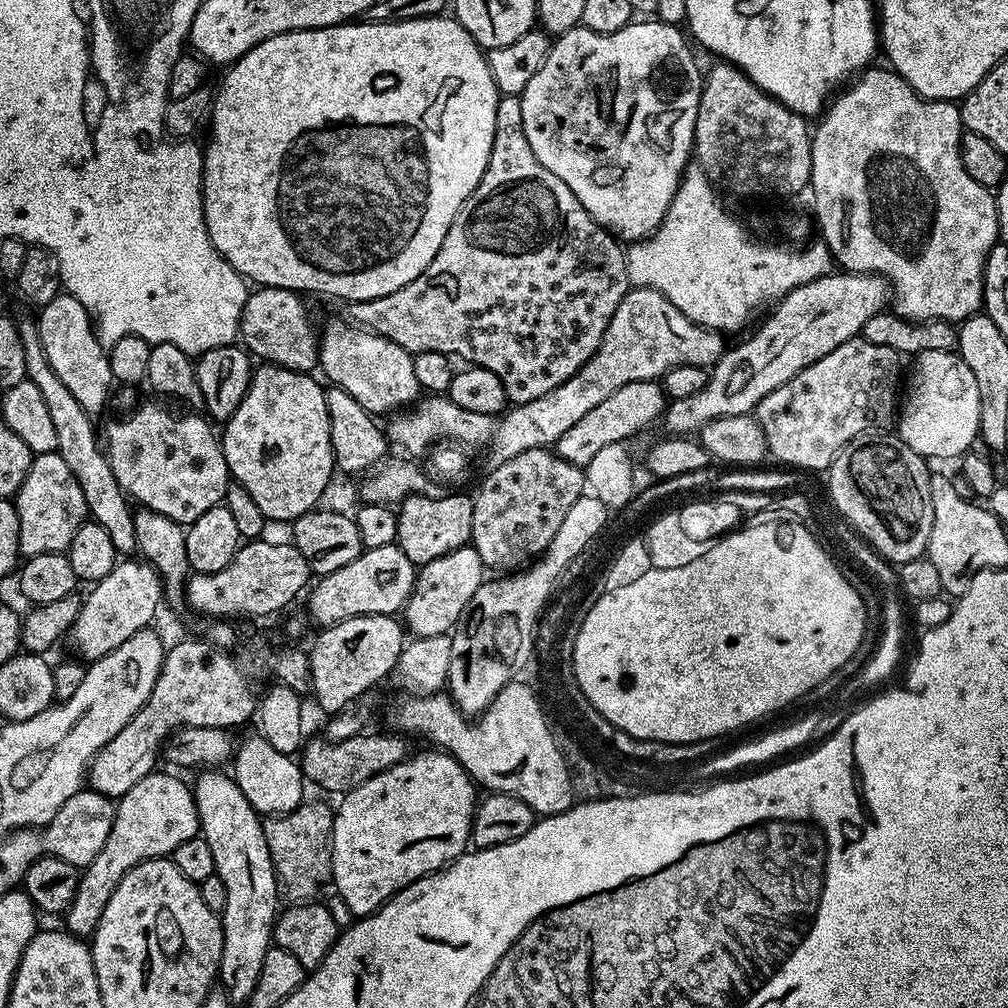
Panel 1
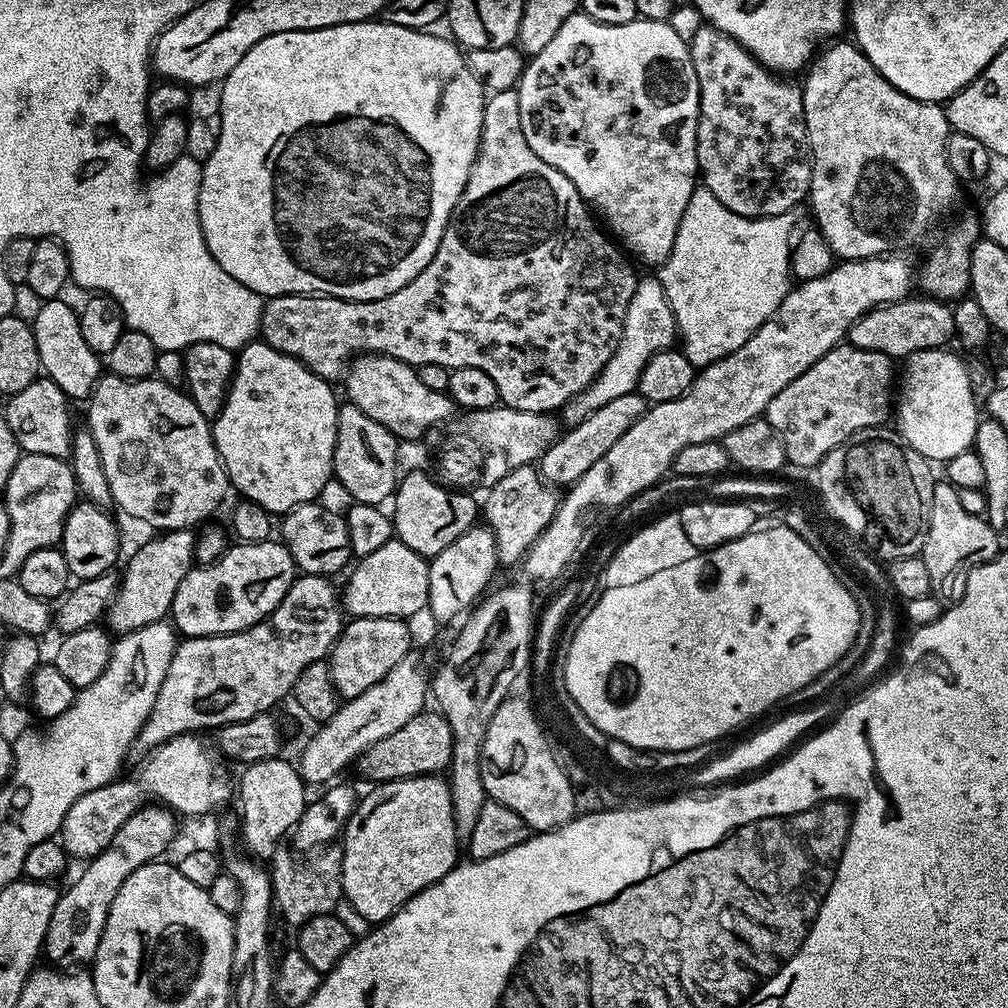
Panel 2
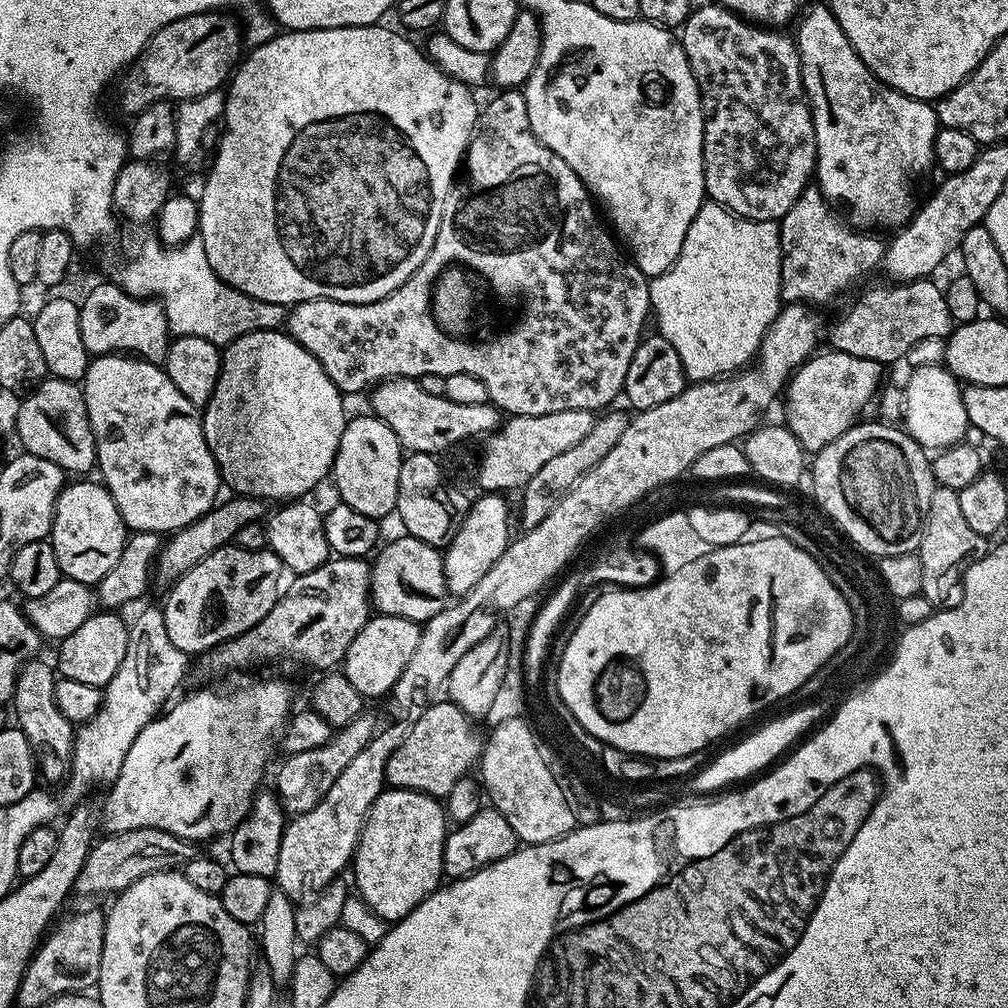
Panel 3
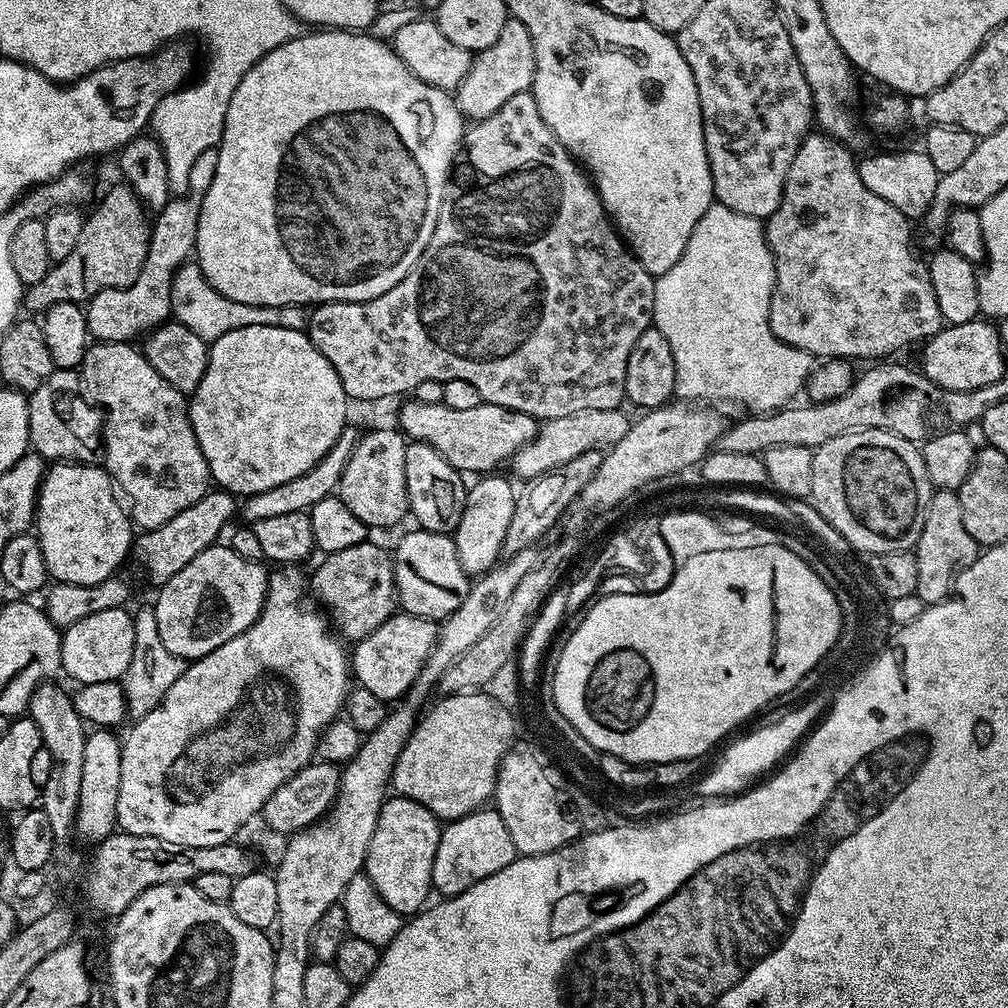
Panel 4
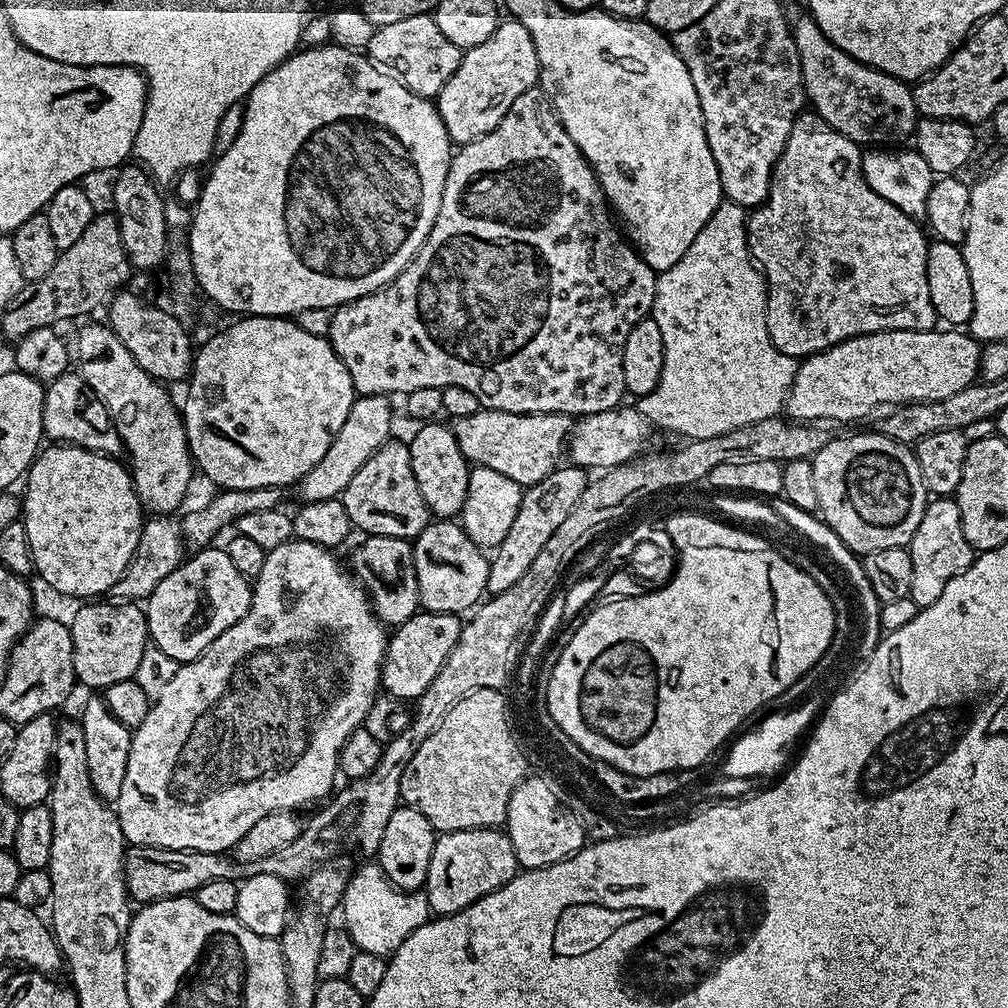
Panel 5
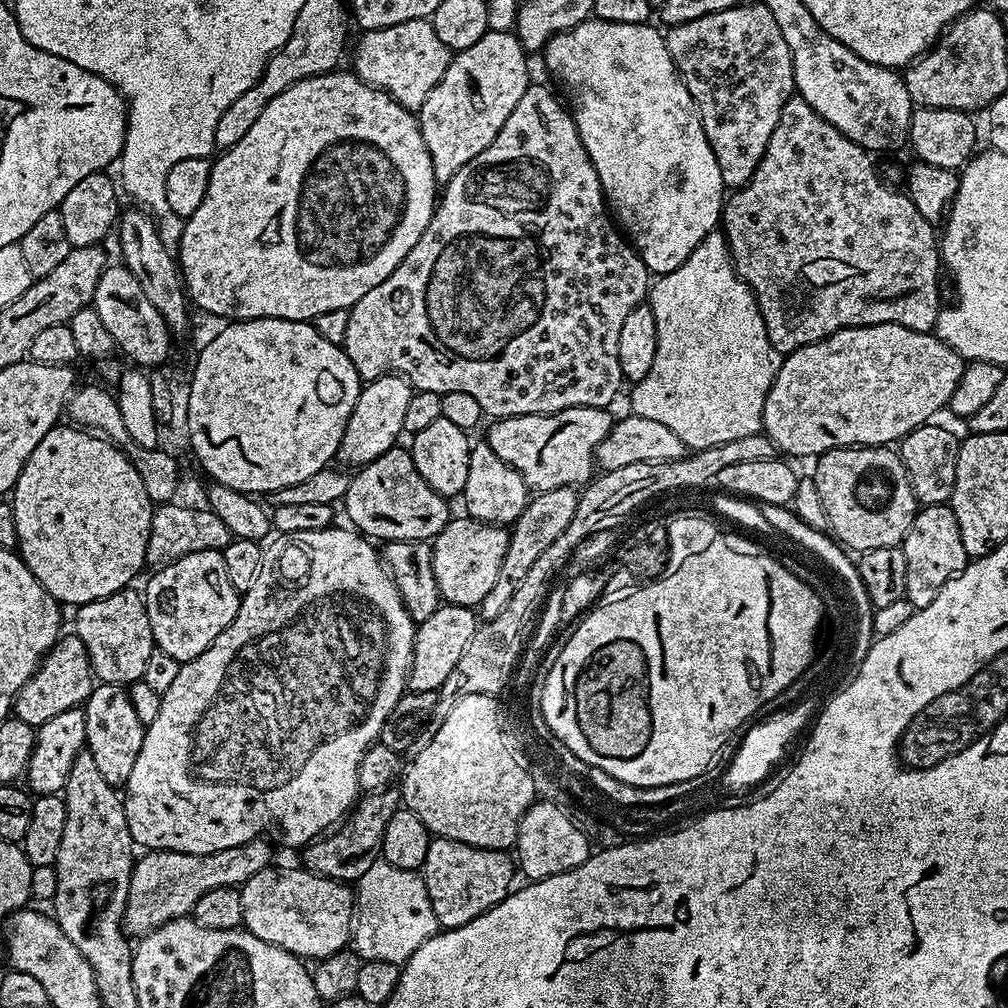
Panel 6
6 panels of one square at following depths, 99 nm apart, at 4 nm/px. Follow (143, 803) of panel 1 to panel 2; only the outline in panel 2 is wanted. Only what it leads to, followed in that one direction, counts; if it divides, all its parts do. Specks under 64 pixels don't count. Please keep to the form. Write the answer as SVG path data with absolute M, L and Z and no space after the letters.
M146 804L126 820L115 841L109 844L106 850L102 850L98 855L83 865L80 877L60 892L58 902L54 906L54 914L50 914L50 926L46 930L44 947L42 949L45 957L49 956L51 963L61 970L72 970L77 966L87 965L96 959L98 942L102 938L102 930L106 926L106 918L110 914L110 905L114 902L114 894L118 894L118 886L134 874L143 864L151 864L172 844L172 839L177 839L178 820L171 809L160 804Z

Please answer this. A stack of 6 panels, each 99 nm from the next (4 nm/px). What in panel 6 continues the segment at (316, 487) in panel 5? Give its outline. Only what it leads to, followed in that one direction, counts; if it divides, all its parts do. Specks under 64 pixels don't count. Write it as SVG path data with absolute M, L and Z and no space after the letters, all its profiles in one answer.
M395 374L367 381L361 387L354 410L346 422L338 453L339 463L344 466L363 466L386 454L386 450L397 447L399 440L396 439L404 432L404 417L413 391L412 385L403 376Z

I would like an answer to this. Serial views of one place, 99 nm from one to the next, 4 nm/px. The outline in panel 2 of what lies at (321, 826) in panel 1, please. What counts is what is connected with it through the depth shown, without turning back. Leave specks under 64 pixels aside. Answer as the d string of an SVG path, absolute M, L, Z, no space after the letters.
M328 846L317 851L309 864L300 864L301 857L291 847L277 847L270 859L272 877L272 899L275 909L284 915L284 920L293 926L310 922L310 918L331 916L335 913L340 901L344 899L342 886L343 847Z

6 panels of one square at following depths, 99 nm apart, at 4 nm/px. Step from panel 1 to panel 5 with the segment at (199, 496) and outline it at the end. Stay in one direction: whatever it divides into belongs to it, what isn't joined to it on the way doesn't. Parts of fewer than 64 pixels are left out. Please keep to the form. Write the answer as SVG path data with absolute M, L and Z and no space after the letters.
M107 323L88 324L80 332L76 344L74 340L74 356L80 359L78 374L94 390L97 398L106 406L112 416L114 426L118 430L120 440L124 444L124 452L128 456L132 474L131 484L135 486L140 503L152 514L172 514L175 508L184 500L188 487L192 484L194 461L192 452L188 449L188 439L184 429L184 418L181 409L172 401L172 396L167 392L165 385L146 374L138 362L134 362L134 354L118 342L118 334L109 328Z

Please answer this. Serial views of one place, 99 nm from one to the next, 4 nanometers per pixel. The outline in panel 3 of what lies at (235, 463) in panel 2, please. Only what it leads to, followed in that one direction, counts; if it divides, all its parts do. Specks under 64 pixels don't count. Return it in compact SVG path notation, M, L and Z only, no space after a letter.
M273 330L271 332L247 332L242 338L238 338L233 344L227 345L223 349L220 358L220 373L218 374L218 386L214 386L214 394L210 402L203 405L202 415L204 418L204 433L206 434L206 446L214 454L216 464L220 468L220 478L225 485L232 487L233 493L241 496L256 496L265 502L271 500L280 500L276 502L296 502L307 494L311 488L316 488L325 479L329 479L332 471L332 463L338 454L338 442L342 438L342 430L346 423L344 416L345 397L336 389L334 382L322 370L318 358L310 354L297 342L289 336L287 331Z

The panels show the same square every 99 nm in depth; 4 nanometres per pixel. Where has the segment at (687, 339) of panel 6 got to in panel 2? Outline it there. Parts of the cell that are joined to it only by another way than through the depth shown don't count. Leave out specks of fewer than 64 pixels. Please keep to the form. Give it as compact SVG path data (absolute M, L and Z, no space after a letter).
M698 186L690 194L674 246L666 262L659 265L658 279L676 315L679 335L688 339L688 361L698 370L708 364L716 364L738 350L738 346L746 343L762 322L778 310L790 287L794 233L801 227L798 213L793 210L773 216L743 216L734 214L734 210L726 210L726 206L722 206L708 188Z

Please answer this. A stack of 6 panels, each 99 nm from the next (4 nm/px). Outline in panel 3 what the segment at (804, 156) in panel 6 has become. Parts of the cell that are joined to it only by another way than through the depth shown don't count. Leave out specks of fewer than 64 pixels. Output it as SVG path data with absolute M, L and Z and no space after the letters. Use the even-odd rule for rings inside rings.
M809 186L802 190L802 194L798 198L798 202L794 202L794 206L790 206L790 210L778 221L780 225L780 249L782 250L782 270L780 271L780 298L784 304L807 304L809 306L821 306L820 304L828 304L835 298L839 292L844 292L863 272L868 272L871 268L879 269L884 259L885 241L879 240L879 235L869 234L864 230L857 230L851 223L839 220L835 216L833 205L825 200L824 195L820 193L819 187ZM935 279L909 280L907 282L883 282L877 288L868 288L860 300L852 304L852 309L832 328L831 347L837 352L854 354L854 358L870 358L882 366L900 360L915 344L923 340L940 340L951 336L954 321L947 306L945 289L935 284Z

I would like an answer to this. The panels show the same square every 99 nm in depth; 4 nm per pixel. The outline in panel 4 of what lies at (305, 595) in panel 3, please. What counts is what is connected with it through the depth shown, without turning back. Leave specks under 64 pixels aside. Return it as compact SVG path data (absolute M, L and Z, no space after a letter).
M365 542L350 546L350 550L327 553L324 561L317 566L316 573L310 576L311 595L326 609L335 631L348 642L374 634L382 622L398 611L393 553L389 549L387 552L380 544L372 543Z

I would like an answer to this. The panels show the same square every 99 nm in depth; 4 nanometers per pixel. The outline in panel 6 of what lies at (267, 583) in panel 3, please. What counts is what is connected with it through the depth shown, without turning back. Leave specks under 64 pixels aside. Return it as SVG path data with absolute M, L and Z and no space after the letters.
M223 551L186 554L155 569L151 575L142 595L155 647L181 662L198 658L234 622L240 609L241 593L230 586Z

